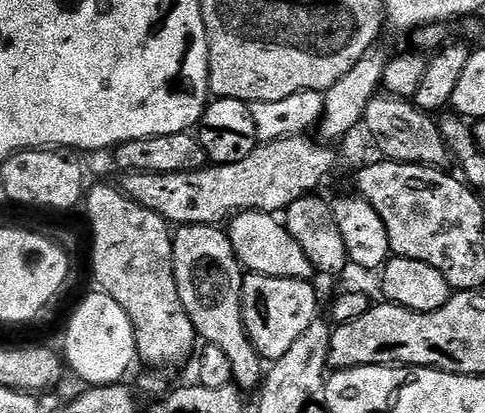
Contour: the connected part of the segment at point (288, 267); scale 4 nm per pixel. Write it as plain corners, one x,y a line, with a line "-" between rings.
253,211
235,213
228,221
230,242
234,254
251,273
267,273
270,277
291,277
301,281
310,281
316,270
304,255
304,247
286,230
285,224
273,213

